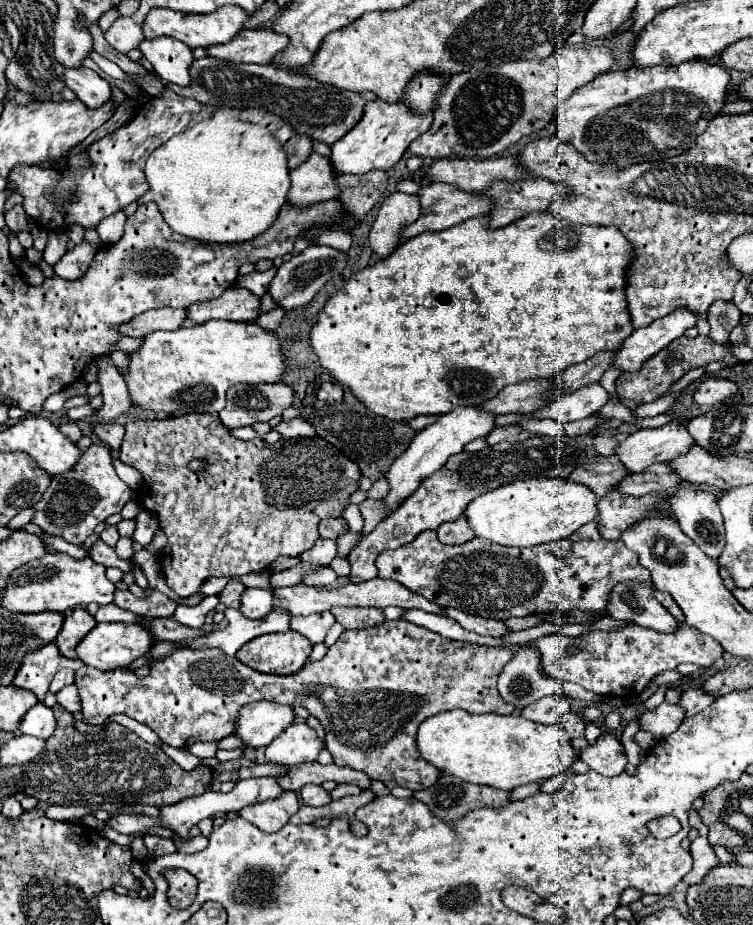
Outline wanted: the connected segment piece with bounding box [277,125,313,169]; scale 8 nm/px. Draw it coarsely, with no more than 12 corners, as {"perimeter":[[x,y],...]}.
{"perimeter":[[287,125],[277,137],[289,155],[291,169],[313,153],[313,139]]}

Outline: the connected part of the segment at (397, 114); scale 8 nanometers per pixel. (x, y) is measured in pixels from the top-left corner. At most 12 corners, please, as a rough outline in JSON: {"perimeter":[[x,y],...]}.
{"perimeter":[[375,99],[331,145],[339,175],[389,171],[433,125],[405,103]]}

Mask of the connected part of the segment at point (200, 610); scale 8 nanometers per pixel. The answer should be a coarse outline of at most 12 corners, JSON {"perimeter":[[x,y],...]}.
{"perimeter":[[218,596],[205,597],[195,607],[177,605],[173,619],[202,628],[216,608]]}

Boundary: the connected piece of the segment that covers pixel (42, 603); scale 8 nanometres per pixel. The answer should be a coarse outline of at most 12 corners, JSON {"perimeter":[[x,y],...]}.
{"perimeter":[[53,553],[13,571],[3,607],[71,611],[113,601],[89,555]]}

